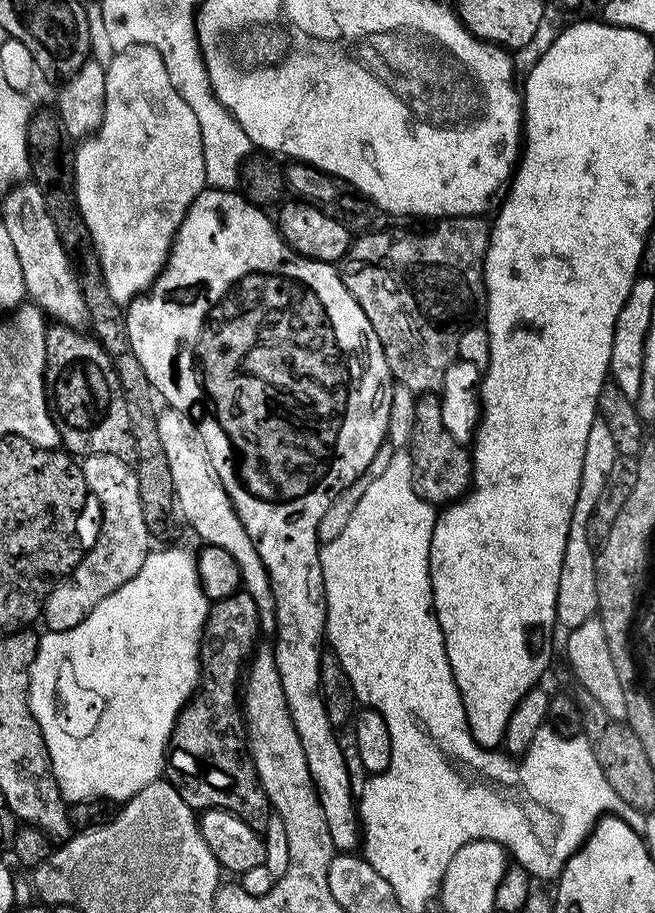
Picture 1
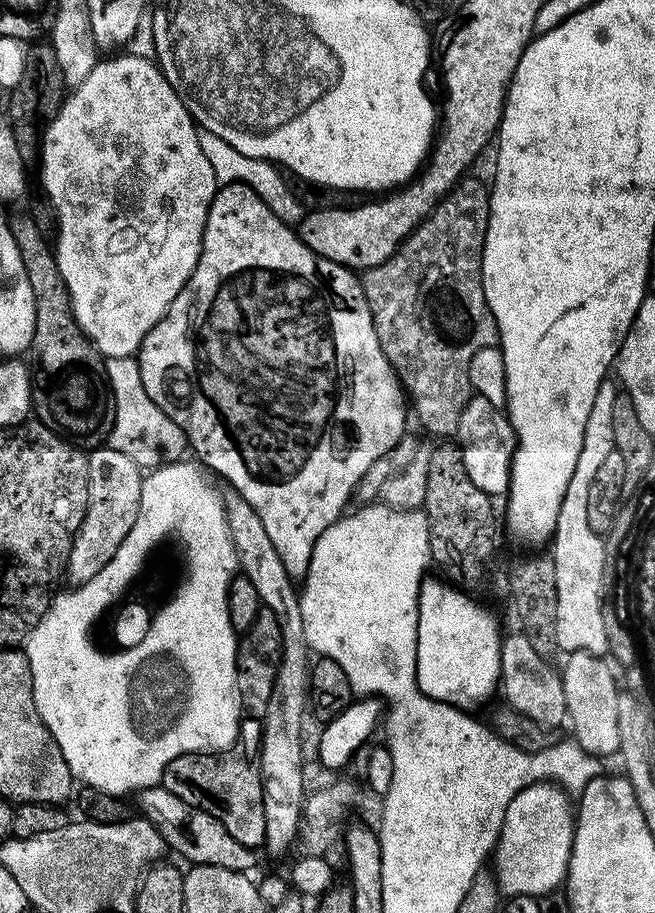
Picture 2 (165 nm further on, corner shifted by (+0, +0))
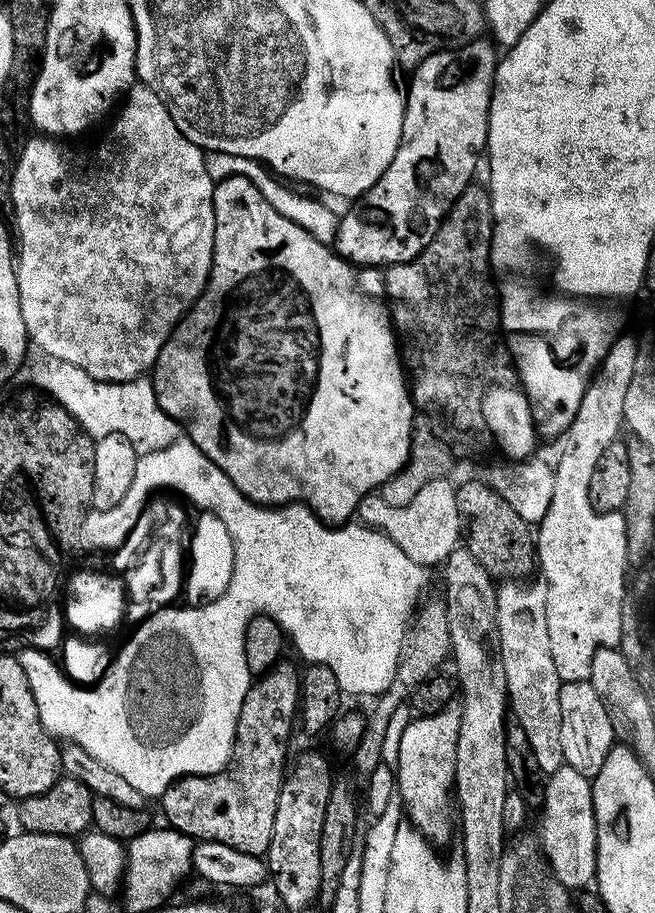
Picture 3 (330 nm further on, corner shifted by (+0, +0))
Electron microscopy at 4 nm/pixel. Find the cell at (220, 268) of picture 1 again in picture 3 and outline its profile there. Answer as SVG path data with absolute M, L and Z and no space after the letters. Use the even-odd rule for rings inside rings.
M234 176L230 180L222 180L216 184L216 189L214 190L214 222L216 223L216 229L214 230L212 269L208 275L206 286L200 291L199 298L188 309L184 319L173 328L171 336L169 336L168 341L162 346L162 350L158 354L156 363L150 372L150 379L156 391L158 406L161 407L161 410L167 416L180 424L181 429L186 433L187 439L191 440L194 446L198 446L198 450L202 450L202 454L206 454L206 458L210 458L210 462L214 462L214 466L218 466L218 470L222 470L222 474L226 474L226 478L230 478L230 482L234 482L234 486L238 486L238 490L247 500L252 500L255 504L263 504L265 506L304 504L318 519L323 520L325 524L329 526L343 525L357 515L364 496L375 493L391 476L398 474L398 470L402 470L402 466L408 460L410 446L412 445L414 405L409 385L406 383L406 372L402 367L402 357L398 351L398 341L394 335L390 313L386 307L383 275L372 266L361 268L353 266L343 256L333 251L329 245L318 242L318 238L306 234L306 230L302 230L302 226L294 226L294 222L290 222L290 218L282 218L282 214L278 214L278 210L274 210L274 206L268 200L267 195L261 192L258 186L254 186L254 182L250 182L250 178Z

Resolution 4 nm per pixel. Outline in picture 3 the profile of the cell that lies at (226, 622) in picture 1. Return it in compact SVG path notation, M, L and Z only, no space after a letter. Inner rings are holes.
M282 658L269 672L263 672L249 683L242 710L238 714L236 740L232 743L232 757L228 759L228 765L213 776L182 776L179 780L172 781L158 800L165 818L168 819L165 820L167 827L192 837L196 842L222 843L223 846L230 846L259 858L267 853L274 830L274 810L280 793L280 782L286 775L284 743L288 740L292 720L294 724L298 716L301 675L299 667L296 669L288 658Z

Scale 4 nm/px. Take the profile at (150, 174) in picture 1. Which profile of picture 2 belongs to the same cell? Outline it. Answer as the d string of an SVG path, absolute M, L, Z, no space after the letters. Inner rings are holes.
M118 54L114 60L101 59L94 66L94 70L90 70L90 74L86 74L86 82L75 85L65 95L64 104L58 110L58 114L53 120L48 121L42 132L42 147L38 153L38 159L44 163L44 192L48 195L48 200L52 203L52 208L56 211L56 240L54 236L54 255L56 257L56 265L58 266L58 274L62 274L62 282L68 291L68 297L72 300L72 313L78 322L78 326L88 335L88 340L96 349L100 351L100 355L105 358L126 358L127 356L135 357L139 353L142 342L146 338L146 334L150 334L150 330L159 320L167 317L170 309L181 299L182 293L187 289L188 280L192 277L194 266L200 257L200 247L202 246L202 238L204 237L204 227L206 226L206 218L208 211L212 205L212 199L215 198L218 191L218 185L214 178L214 169L210 167L210 162L206 158L206 154L202 154L202 146L200 145L200 132L198 125L193 120L192 115L186 110L186 106L178 98L178 94L172 89L172 84L166 82L166 78L161 74L159 67L149 57L134 56L131 54Z

